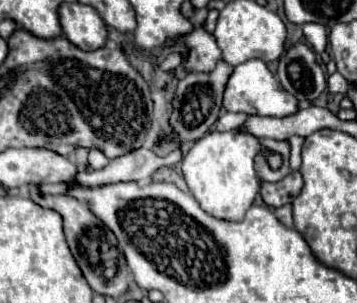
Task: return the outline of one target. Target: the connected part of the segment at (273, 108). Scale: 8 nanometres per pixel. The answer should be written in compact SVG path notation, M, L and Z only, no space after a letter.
M247 60L233 68L227 84L225 84L225 110L229 112L247 112L259 116L289 116L297 112L297 100L285 92L275 76L269 72L263 60Z

